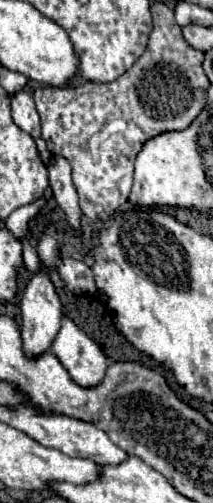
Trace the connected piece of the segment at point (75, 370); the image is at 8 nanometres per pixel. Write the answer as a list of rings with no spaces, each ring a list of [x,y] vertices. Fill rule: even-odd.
[[[70,318],[62,320],[62,328],[52,344],[52,354],[82,388],[98,386],[108,368],[104,352]]]

